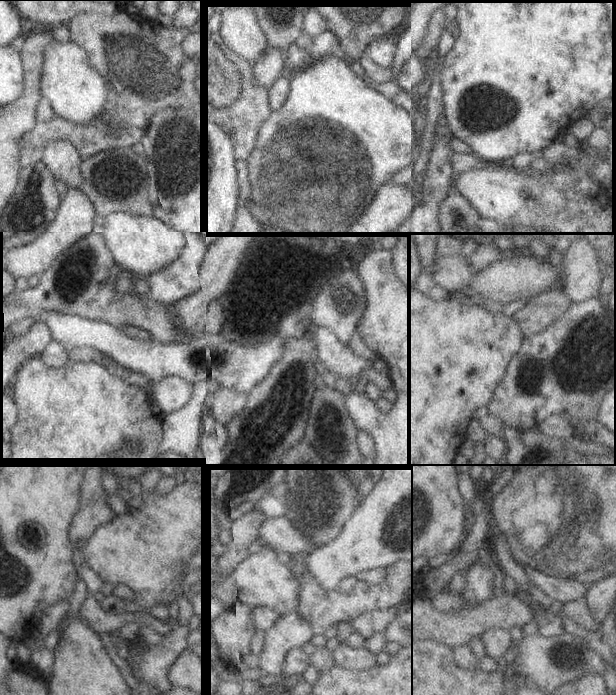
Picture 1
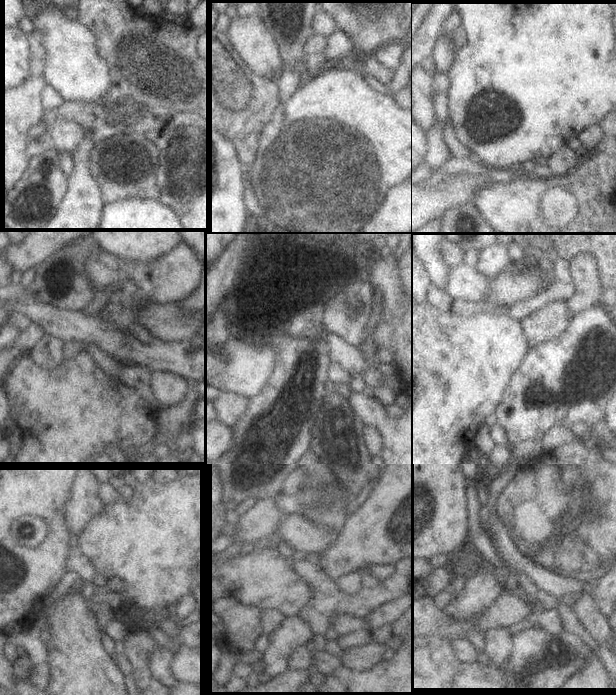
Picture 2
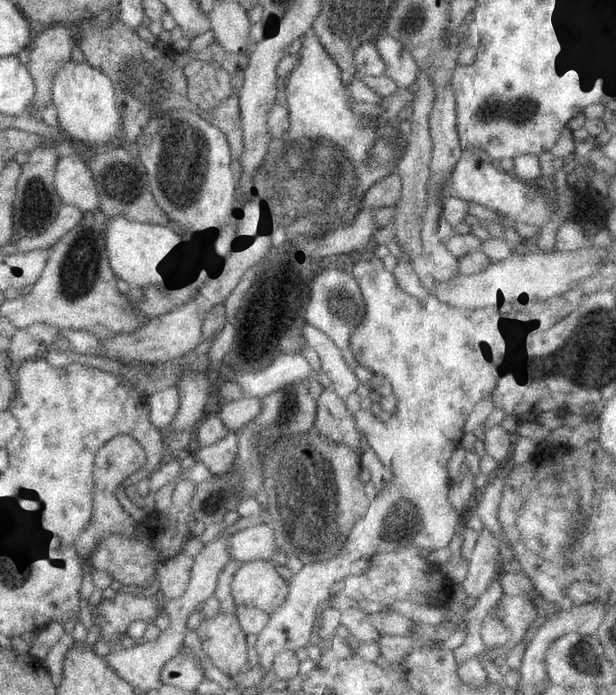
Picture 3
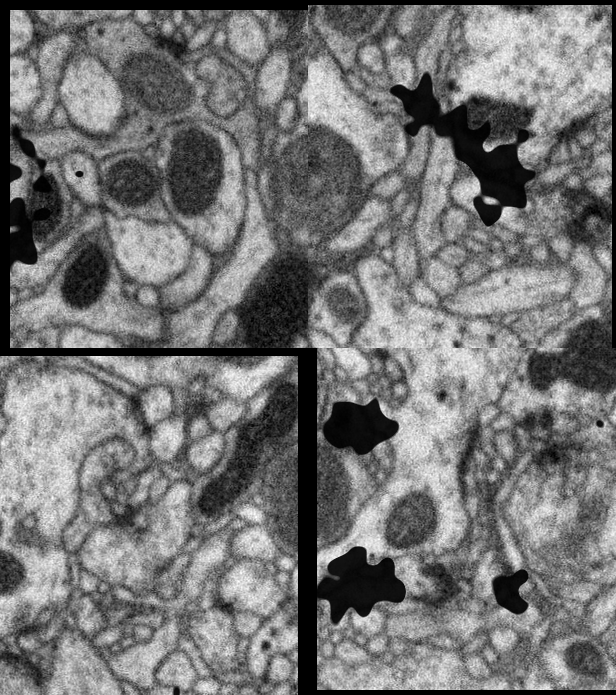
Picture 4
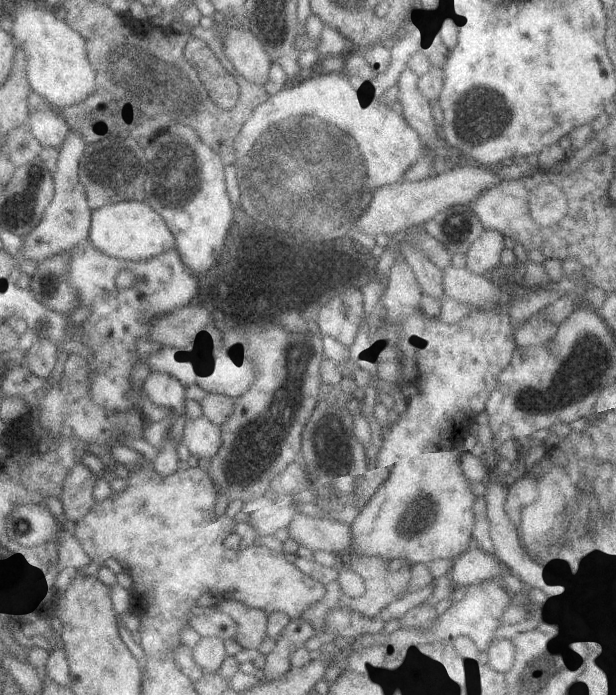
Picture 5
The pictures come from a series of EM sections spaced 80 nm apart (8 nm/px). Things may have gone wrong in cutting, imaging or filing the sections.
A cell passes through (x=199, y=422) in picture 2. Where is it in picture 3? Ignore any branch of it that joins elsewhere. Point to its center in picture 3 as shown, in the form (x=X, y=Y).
(x=220, y=458)

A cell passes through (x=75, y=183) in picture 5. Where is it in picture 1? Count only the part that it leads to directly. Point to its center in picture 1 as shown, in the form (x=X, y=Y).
(x=74, y=219)

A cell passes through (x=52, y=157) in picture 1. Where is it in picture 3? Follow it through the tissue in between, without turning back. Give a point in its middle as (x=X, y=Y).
(x=74, y=183)

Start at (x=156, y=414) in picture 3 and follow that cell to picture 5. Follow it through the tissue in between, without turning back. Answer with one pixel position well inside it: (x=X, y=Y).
(x=164, y=391)

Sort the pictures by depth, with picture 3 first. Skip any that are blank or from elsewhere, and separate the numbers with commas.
3, 4, 1, 2, 5

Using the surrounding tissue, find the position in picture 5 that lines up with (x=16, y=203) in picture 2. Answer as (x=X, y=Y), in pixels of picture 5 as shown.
(x=3, y=210)

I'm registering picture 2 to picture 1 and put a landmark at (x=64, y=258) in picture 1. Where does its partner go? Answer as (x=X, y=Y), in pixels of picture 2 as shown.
(x=58, y=255)

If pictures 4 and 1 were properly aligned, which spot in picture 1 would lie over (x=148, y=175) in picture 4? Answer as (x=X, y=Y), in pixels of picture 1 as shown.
(x=134, y=173)

